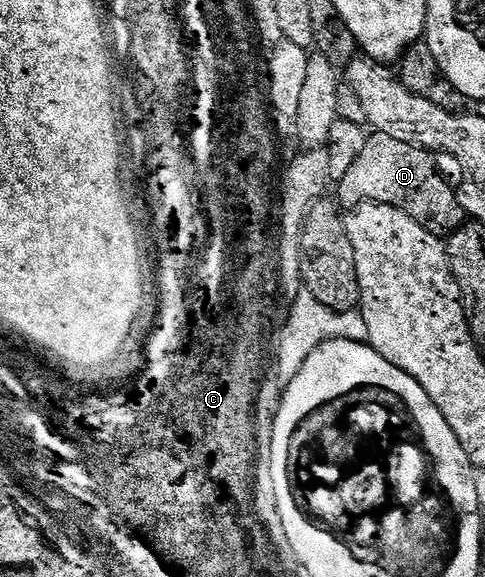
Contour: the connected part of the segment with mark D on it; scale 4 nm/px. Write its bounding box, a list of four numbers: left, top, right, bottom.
[338,133,466,236]

